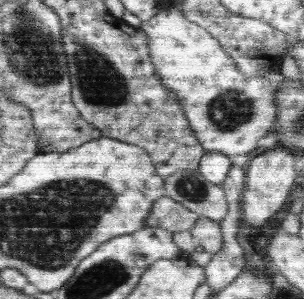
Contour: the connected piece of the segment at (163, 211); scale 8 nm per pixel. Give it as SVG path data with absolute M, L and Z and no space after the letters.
M165 195L160 197L152 207L151 214L146 219L147 227L160 227L166 231L189 231L198 221L199 216L189 211L176 200Z

